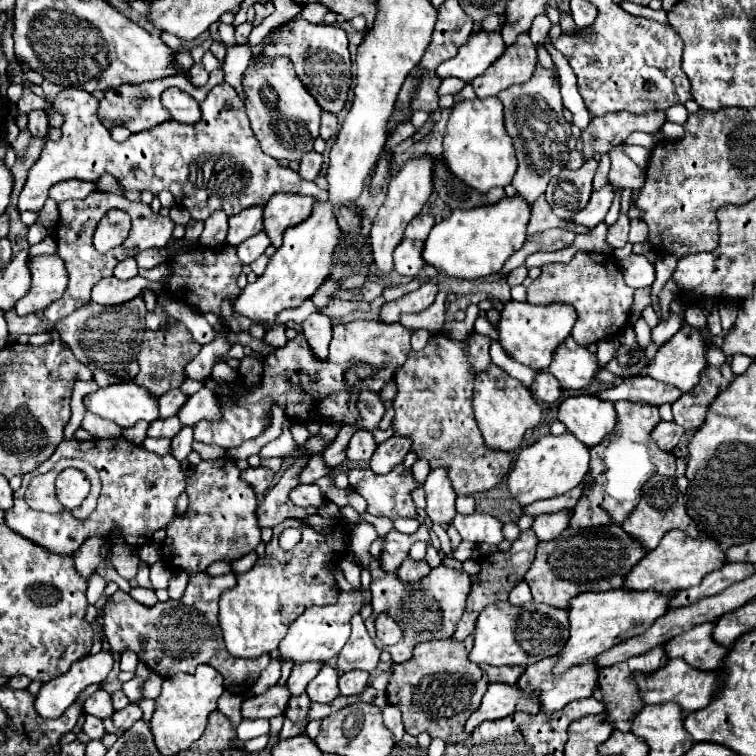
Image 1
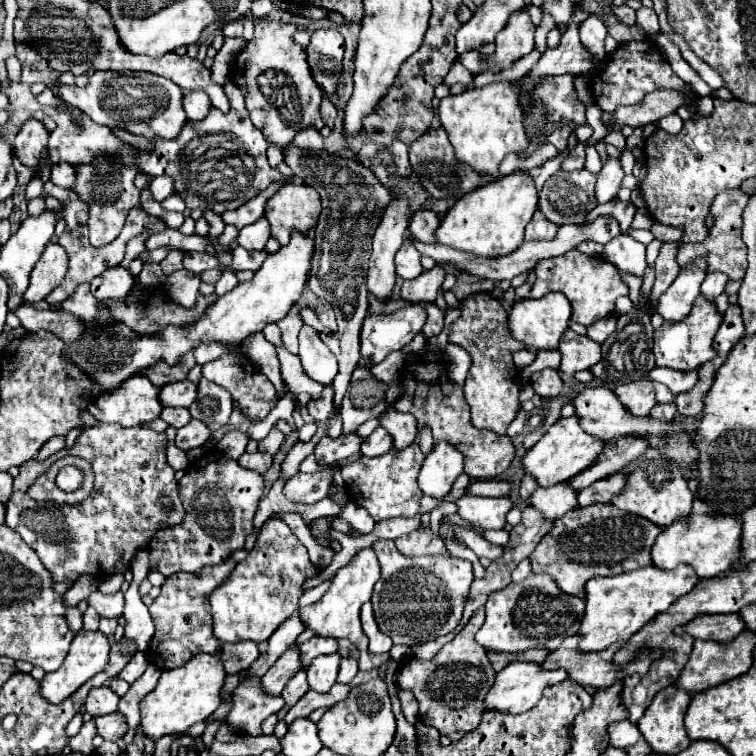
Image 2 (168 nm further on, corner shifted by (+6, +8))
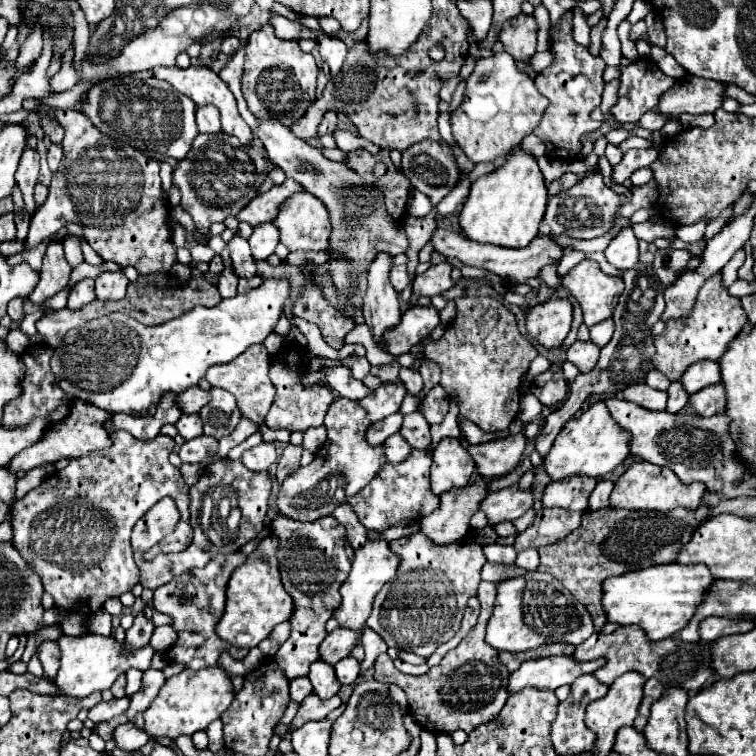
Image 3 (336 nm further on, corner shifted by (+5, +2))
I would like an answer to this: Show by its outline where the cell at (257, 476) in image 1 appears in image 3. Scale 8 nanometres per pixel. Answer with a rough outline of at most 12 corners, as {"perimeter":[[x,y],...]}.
{"perimeter":[[263,442],[243,454],[253,472],[269,470],[277,462],[273,444]]}

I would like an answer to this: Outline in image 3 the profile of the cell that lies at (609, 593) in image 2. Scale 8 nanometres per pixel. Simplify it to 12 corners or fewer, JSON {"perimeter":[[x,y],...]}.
{"perimeter":[[705,564],[607,578],[609,622],[663,640],[689,624],[715,578]]}

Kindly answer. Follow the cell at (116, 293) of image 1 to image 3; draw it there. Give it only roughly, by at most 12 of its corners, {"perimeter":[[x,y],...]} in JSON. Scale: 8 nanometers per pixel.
{"perimeter":[[101,272],[95,278],[99,300],[121,300],[127,292],[123,272]]}

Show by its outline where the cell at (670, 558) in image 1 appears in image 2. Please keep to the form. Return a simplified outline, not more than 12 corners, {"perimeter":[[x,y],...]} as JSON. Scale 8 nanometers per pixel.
{"perimeter":[[678,518],[652,546],[652,566],[712,578],[738,556],[742,522]]}

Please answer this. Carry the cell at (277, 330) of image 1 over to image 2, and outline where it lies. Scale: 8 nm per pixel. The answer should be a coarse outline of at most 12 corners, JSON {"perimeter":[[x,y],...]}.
{"perimeter":[[302,307],[300,316],[304,323],[320,333],[332,331],[323,326],[313,308]]}

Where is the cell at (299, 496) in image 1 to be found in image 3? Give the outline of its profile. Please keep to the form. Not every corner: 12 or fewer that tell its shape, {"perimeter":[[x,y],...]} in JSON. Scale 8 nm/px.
{"perimeter":[[335,400],[327,442],[277,494],[283,516],[315,522],[387,464],[365,408]]}

